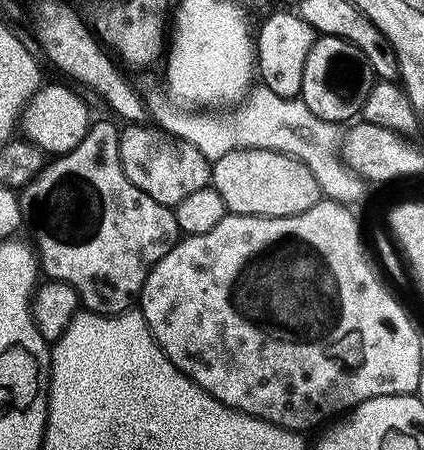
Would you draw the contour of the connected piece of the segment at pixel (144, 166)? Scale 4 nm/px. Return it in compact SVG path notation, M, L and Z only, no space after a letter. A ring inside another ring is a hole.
M148 124L125 125L120 130L122 172L126 172L126 180L130 180L134 188L142 188L150 200L175 208L186 196L198 192L198 188L206 188L212 181L210 158L192 142L195 141L177 140Z

